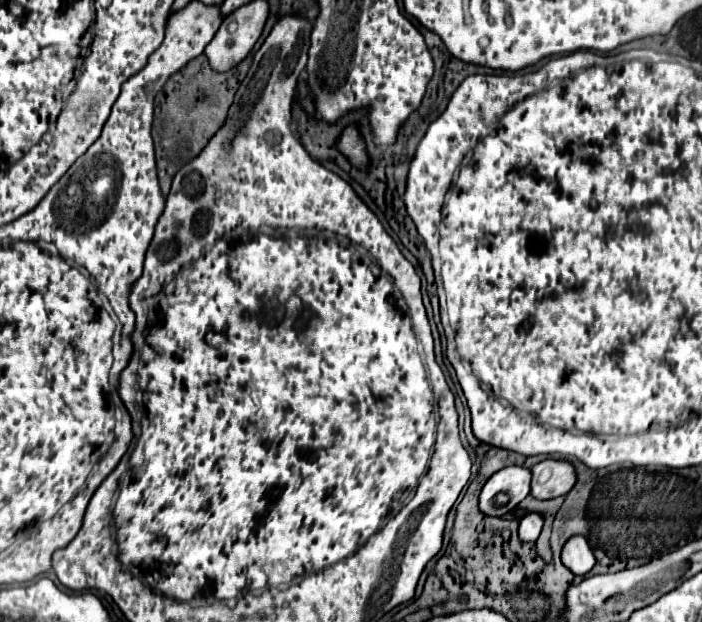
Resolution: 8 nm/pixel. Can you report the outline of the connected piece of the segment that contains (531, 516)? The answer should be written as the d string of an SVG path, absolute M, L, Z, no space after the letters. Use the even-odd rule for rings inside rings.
M529 512L519 522L519 540L521 542L535 542L543 526L543 516L537 512Z

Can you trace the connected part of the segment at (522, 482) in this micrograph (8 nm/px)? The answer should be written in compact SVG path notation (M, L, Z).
M507 466L495 472L479 494L479 510L487 516L511 512L529 494L531 472L521 466Z

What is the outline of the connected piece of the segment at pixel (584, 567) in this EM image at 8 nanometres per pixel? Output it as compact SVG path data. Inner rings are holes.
M575 536L575 538L571 538L571 542L567 542L563 546L561 560L575 576L585 576L595 566L593 550L583 536Z

